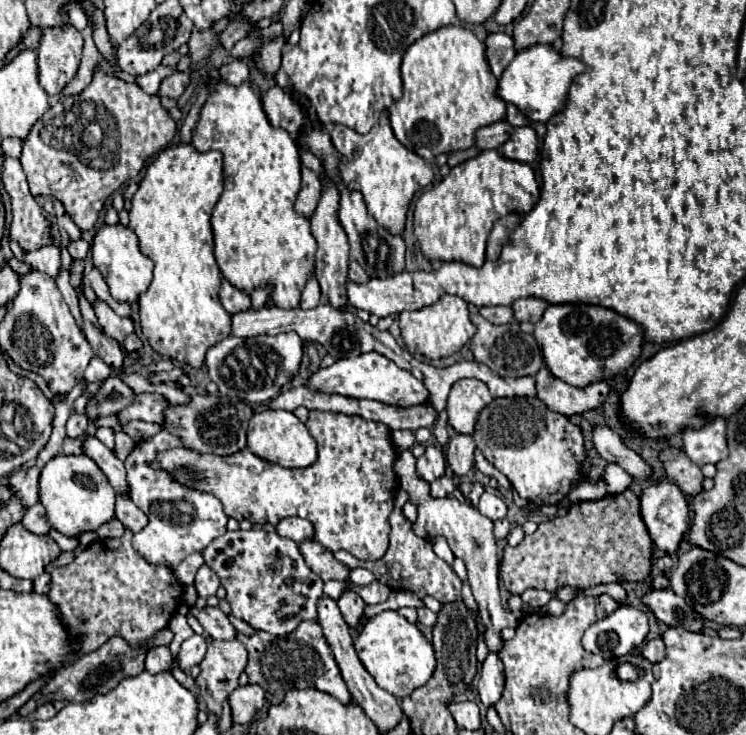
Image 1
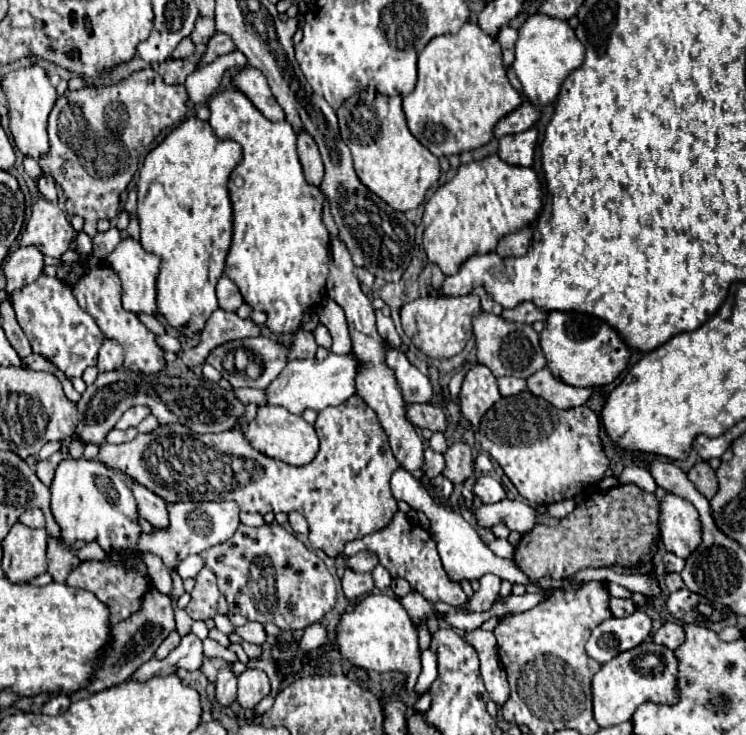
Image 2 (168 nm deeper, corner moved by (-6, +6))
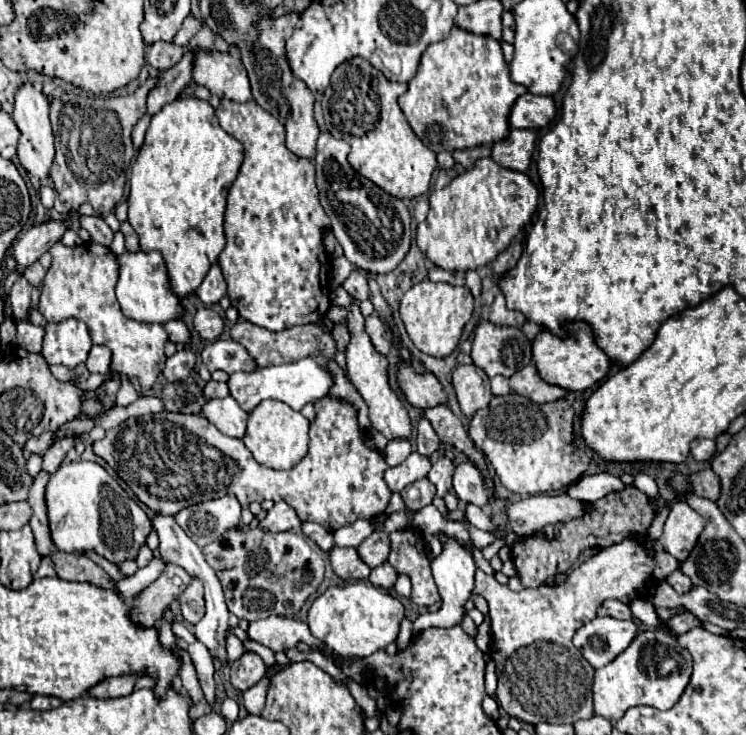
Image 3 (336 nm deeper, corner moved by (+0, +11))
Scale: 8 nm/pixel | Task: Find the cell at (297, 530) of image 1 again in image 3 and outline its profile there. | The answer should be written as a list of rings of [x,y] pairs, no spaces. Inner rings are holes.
[[[284,501],[276,503],[276,505],[266,513],[266,517],[260,519],[260,523],[258,523],[258,527],[260,527],[262,531],[270,531],[270,533],[296,531],[296,529],[300,529],[300,525],[302,525],[302,521],[298,519],[296,511],[294,511],[288,503],[284,503]]]

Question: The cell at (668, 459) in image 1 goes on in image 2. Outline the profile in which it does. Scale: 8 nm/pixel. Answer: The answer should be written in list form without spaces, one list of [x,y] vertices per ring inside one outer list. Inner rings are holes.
[[[704,460],[696,462],[696,464],[688,470],[686,476],[688,476],[688,480],[696,486],[696,490],[698,490],[700,494],[704,494],[708,500],[716,494],[716,490],[718,490],[718,480],[716,480],[716,472],[710,468],[708,462],[704,462]]]

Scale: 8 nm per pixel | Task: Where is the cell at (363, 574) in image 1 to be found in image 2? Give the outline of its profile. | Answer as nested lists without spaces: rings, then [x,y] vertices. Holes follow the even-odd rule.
[[[376,566],[372,570],[372,578],[374,578],[374,584],[378,590],[386,590],[392,584],[392,578],[390,578],[388,570],[384,570],[384,566]]]

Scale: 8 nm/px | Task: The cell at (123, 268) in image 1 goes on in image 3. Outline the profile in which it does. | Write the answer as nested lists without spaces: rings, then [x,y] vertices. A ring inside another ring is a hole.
[[[126,251],[124,255],[118,257],[118,263],[120,263],[120,279],[116,285],[116,297],[122,307],[122,313],[128,319],[134,319],[138,323],[160,323],[160,325],[172,319],[182,319],[182,313],[184,313],[182,299],[170,289],[170,277],[168,277],[168,269],[162,259],[162,253]]]

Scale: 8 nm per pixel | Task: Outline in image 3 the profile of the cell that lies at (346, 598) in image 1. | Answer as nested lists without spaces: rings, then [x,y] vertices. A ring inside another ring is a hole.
[[[334,545],[328,551],[328,557],[330,557],[330,565],[332,565],[334,573],[338,577],[342,577],[344,581],[348,581],[348,579],[360,581],[360,579],[368,579],[368,575],[370,575],[370,567],[360,559],[360,555],[354,547]]]

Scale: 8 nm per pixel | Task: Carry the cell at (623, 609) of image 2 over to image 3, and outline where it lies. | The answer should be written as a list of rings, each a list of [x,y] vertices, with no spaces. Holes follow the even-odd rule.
[[[608,599],[602,603],[602,609],[600,609],[604,615],[608,617],[614,617],[614,619],[632,619],[632,613],[630,613],[630,607],[620,603],[620,601],[614,601],[614,599]]]

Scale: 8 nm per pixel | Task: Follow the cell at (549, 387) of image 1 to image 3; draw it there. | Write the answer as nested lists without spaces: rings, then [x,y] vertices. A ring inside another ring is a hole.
[[[526,365],[518,373],[514,373],[510,377],[510,389],[516,395],[528,397],[528,399],[532,399],[534,403],[540,403],[540,405],[550,403],[550,401],[558,401],[566,395],[566,391],[562,387],[548,385],[546,381],[542,381],[534,365]]]

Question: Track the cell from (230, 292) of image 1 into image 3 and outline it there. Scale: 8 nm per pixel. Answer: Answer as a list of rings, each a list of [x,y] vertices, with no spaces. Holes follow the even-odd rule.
[[[212,265],[210,271],[206,273],[204,281],[200,283],[200,287],[196,289],[196,295],[200,297],[202,303],[206,305],[214,305],[218,303],[224,295],[226,295],[226,281],[222,277],[222,271],[220,271],[220,265]]]

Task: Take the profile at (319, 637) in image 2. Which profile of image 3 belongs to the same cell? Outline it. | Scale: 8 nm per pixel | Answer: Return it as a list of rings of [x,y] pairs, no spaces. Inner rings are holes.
[[[267,674],[254,687],[250,687],[244,693],[244,707],[252,715],[260,715],[264,709],[264,699],[266,699],[266,689],[270,683],[270,677]]]

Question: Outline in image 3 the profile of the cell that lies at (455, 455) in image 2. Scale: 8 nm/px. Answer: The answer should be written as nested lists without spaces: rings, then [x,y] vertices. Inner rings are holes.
[[[440,455],[440,459],[432,465],[432,469],[428,473],[428,479],[430,479],[430,483],[436,485],[438,497],[444,497],[452,489],[452,485],[450,485],[452,471],[454,471],[454,463],[446,455]]]

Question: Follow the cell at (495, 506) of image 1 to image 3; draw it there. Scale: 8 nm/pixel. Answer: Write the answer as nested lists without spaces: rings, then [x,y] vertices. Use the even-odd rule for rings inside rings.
[[[458,463],[454,467],[452,485],[460,501],[474,503],[474,505],[486,505],[486,489],[482,489],[482,475],[472,463]]]

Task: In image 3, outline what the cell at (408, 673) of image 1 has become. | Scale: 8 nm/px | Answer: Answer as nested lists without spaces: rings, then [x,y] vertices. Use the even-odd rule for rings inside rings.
[[[366,581],[348,583],[344,587],[328,587],[316,595],[308,609],[310,633],[342,657],[368,657],[378,649],[388,647],[392,641],[396,641],[402,619],[404,605],[396,597]]]

